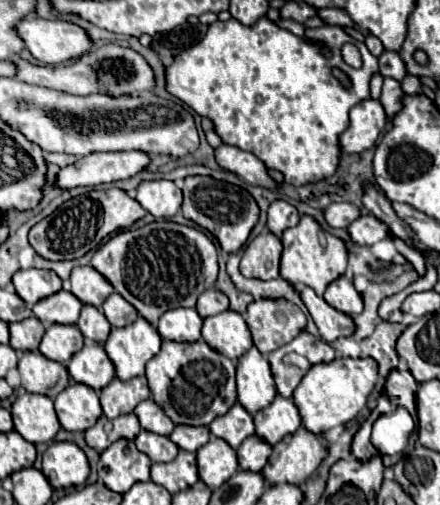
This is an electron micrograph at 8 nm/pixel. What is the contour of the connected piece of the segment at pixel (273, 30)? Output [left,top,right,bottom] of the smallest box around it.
[165,17,377,187]

